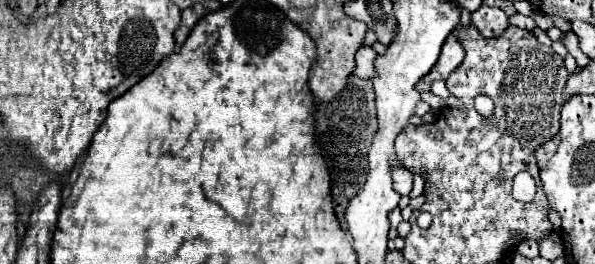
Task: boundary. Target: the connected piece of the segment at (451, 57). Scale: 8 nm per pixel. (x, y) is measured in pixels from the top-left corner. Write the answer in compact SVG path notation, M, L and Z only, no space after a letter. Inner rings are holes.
M449 34L449 38L445 40L445 46L441 48L441 58L437 60L437 66L433 66L433 70L421 78L421 82L417 84L417 90L429 90L433 80L447 80L449 74L463 62L463 46L457 42L455 34Z

